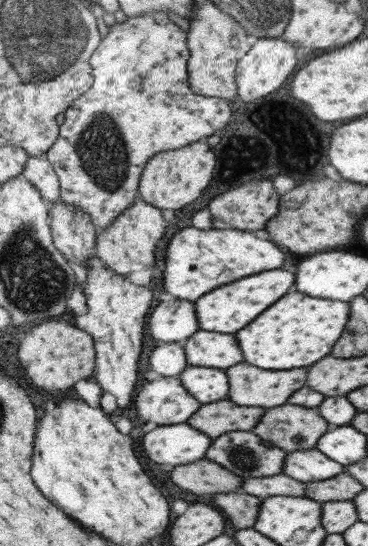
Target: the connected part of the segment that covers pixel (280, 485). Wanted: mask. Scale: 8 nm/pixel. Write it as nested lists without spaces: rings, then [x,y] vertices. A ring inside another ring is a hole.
[[[273,475],[273,477],[263,477],[263,479],[249,479],[245,477],[239,485],[239,491],[247,495],[255,495],[259,500],[269,497],[269,495],[293,495],[293,497],[303,497],[303,483],[289,479],[285,475]]]

